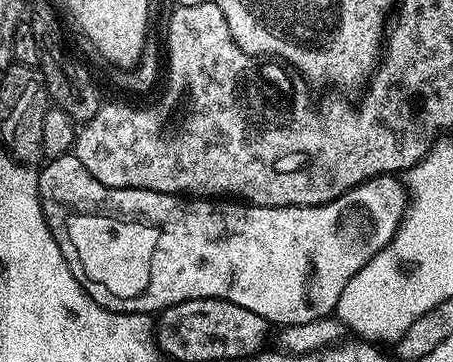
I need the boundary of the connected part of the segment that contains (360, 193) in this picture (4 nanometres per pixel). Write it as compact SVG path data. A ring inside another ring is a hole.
M73 155L52 157L41 166L38 173L38 198L42 204L42 214L82 290L96 302L114 313L144 313L157 314L172 305L179 305L192 299L220 299L231 301L240 307L248 307L248 311L256 311L271 326L285 327L288 325L303 325L321 317L329 317L337 310L340 291L348 287L348 279L356 275L367 265L384 246L394 238L402 216L406 213L408 194L406 186L394 175L379 175L372 177L362 184L340 194L337 199L326 205L251 205L246 203L231 203L222 199L215 203L210 199L187 199L173 193L157 193L147 189L113 189L100 179L88 175L88 167L80 163L80 159Z

